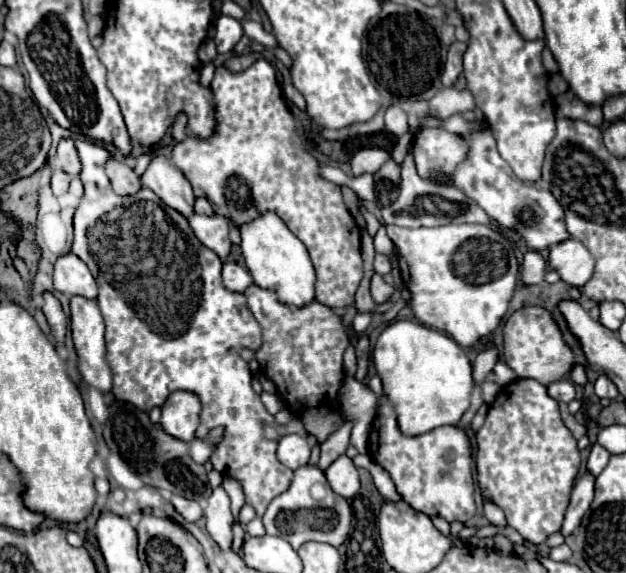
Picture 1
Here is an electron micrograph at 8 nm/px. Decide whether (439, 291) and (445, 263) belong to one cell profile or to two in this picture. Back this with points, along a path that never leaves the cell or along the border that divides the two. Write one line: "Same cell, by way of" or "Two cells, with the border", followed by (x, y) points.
Same cell, by way of (447, 277)

